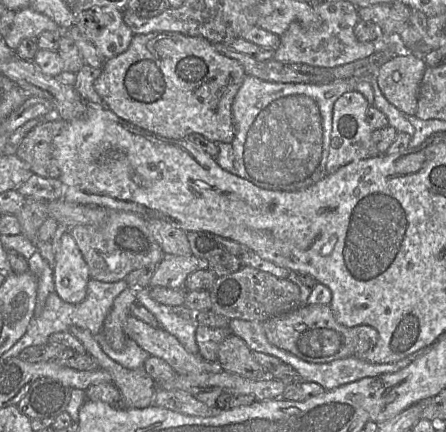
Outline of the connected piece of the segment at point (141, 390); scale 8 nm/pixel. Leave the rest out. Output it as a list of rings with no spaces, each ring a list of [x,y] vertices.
[[[72,326],[68,332],[83,344],[86,352],[97,361],[99,368],[111,375],[112,383],[121,392],[127,408],[142,409],[152,405],[157,385],[143,367],[130,370],[111,360],[88,330]]]

